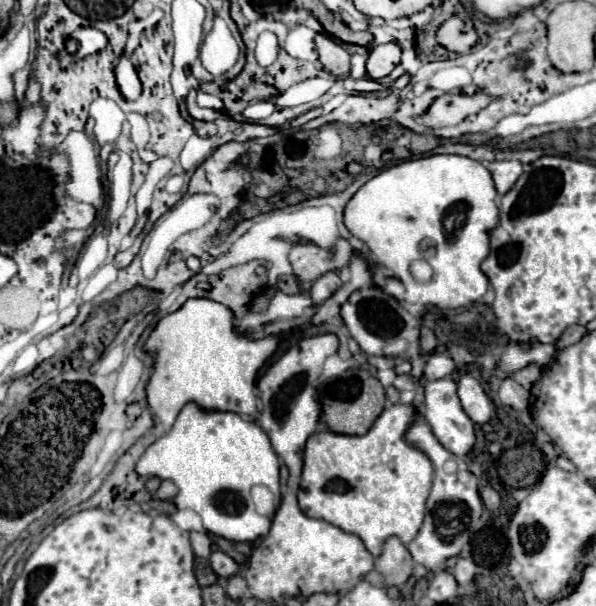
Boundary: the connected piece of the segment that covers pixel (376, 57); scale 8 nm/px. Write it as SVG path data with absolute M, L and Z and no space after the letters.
M389 42L389 44L375 46L367 60L369 78L373 78L373 80L385 78L399 64L399 60L401 60L401 48L397 44Z

